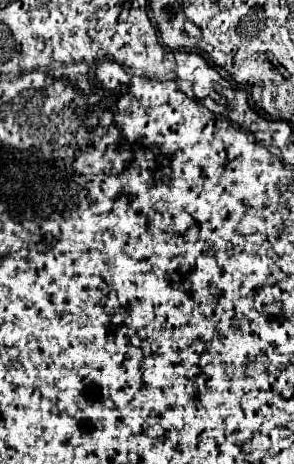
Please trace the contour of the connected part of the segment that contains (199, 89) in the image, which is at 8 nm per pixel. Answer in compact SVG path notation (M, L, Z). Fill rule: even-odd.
M176 52L173 54L177 77L191 83L195 98L203 100L210 96L213 77L221 77L219 73L196 53Z

